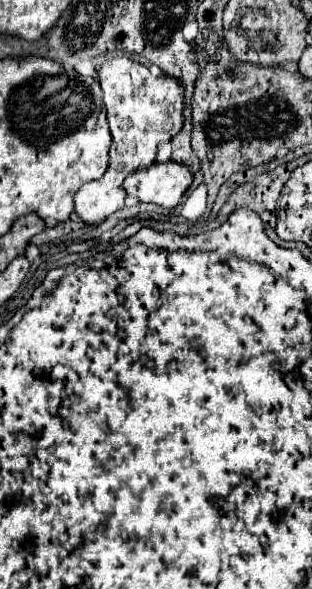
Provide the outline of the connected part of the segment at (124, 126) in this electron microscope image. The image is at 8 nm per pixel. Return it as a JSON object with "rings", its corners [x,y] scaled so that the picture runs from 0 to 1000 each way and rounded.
{"rings":[[[407,95],[356,98],[311,115],[317,143],[330,149],[337,190],[356,217],[356,278],[324,306],[266,312],[240,329],[240,360],[272,380],[317,380],[343,367],[394,353],[401,319],[394,306],[439,285],[471,285],[503,268],[503,251],[516,241],[561,234],[587,214],[593,183],[593,146],[574,132],[542,126],[484,126],[478,112],[433,105]]]}

